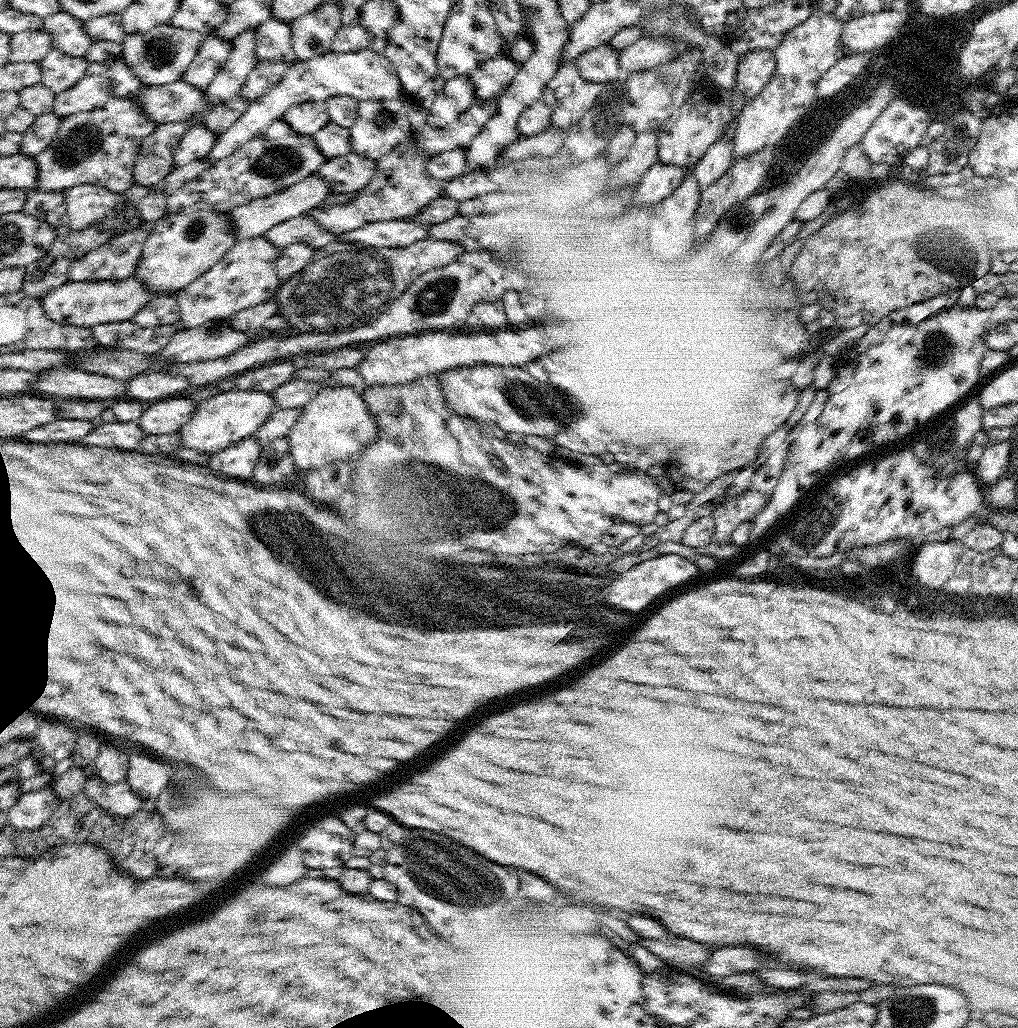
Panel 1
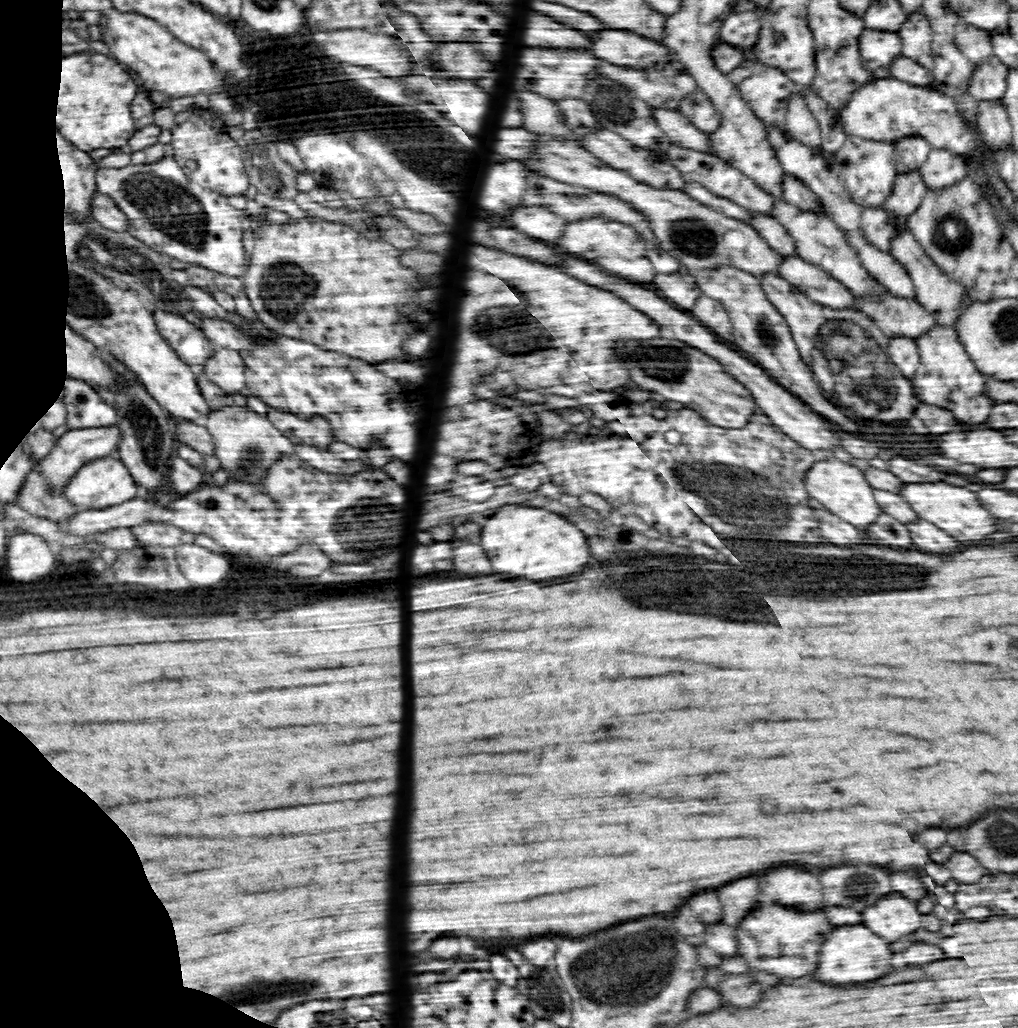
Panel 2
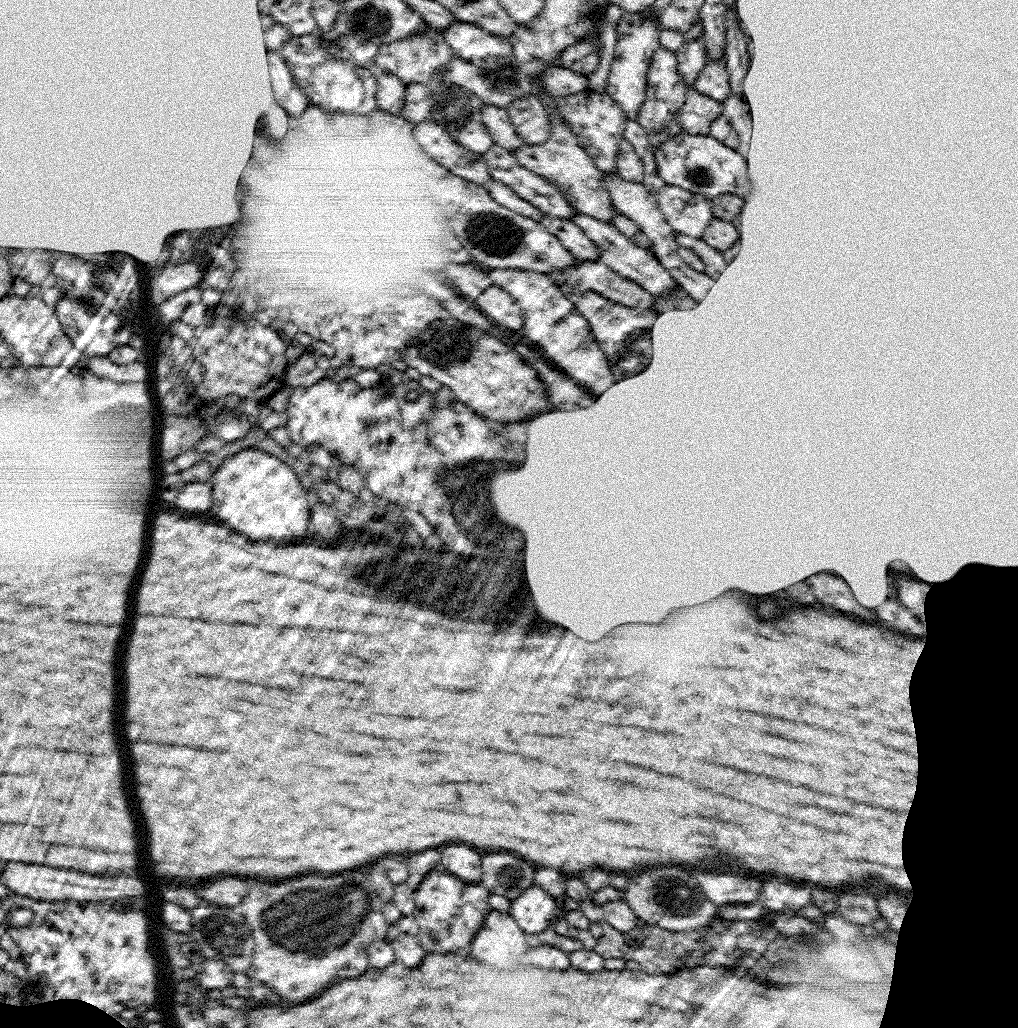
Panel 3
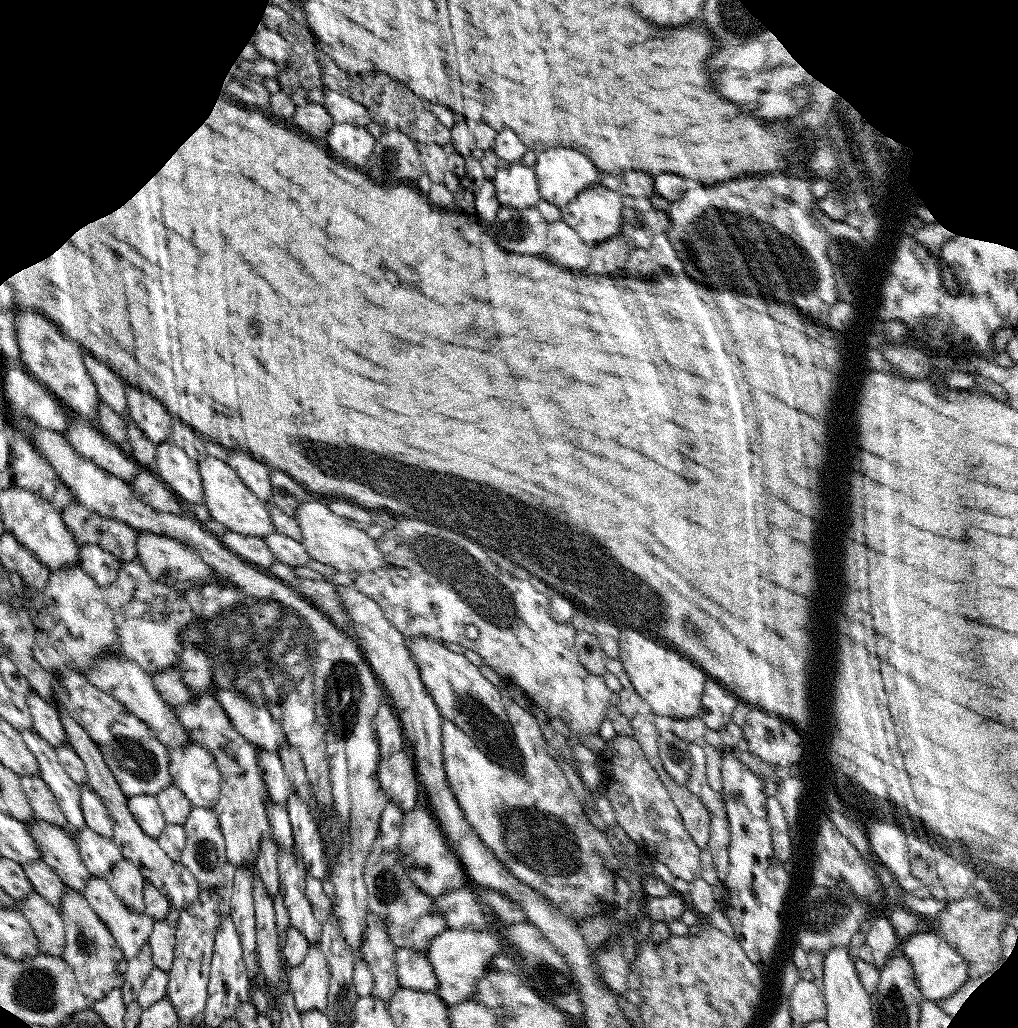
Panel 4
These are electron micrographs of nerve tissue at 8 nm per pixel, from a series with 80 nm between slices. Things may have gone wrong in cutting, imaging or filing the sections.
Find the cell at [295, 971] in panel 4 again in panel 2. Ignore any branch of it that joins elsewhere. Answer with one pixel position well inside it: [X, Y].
[664, 94]

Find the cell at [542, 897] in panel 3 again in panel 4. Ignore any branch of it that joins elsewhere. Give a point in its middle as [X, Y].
[516, 184]

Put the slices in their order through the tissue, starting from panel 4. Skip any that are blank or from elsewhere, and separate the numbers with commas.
4, 1, 2, 3

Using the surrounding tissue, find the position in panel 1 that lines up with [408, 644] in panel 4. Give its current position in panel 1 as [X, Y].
[454, 377]

